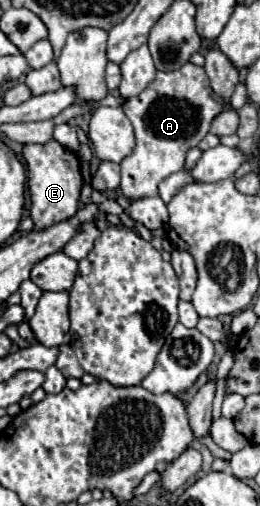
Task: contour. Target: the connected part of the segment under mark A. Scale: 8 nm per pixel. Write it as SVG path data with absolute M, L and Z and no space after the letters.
M185 63L177 71L157 71L155 81L149 83L145 91L141 91L139 95L131 99L125 99L123 111L129 117L131 125L135 127L135 139L137 139L137 147L133 149L133 153L121 161L121 191L125 193L125 197L143 199L143 197L157 195L157 185L171 173L183 169L187 151L199 145L199 141L209 133L213 119L225 109L231 109L231 107L213 99L205 69L193 63Z

